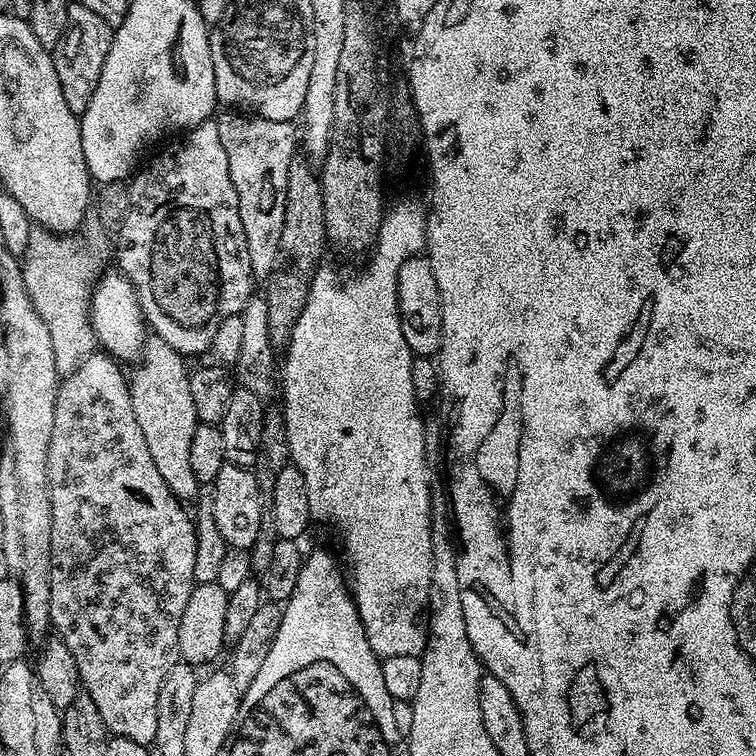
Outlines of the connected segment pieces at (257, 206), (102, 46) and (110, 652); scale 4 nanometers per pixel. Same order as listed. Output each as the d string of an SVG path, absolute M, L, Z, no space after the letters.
M222 112L215 121L226 150L226 162L230 162L230 182L238 190L238 210L250 254L250 270L257 281L264 282L272 273L274 258L278 258L278 242L286 218L286 174L290 174L290 162L298 152L298 128L290 120L274 122L255 114Z
M79 2L69 3L68 28L54 49L54 59L66 106L70 106L75 116L83 116L86 106L90 106L90 98L94 98L98 78L102 78L102 66L106 66L106 54L110 54L113 31L113 25L98 18L94 10L86 10Z
M93 350L81 365L69 376L59 381L56 389L54 406L54 430L50 438L48 451L48 485L50 486L50 618L55 635L66 642L74 662L78 662L78 674L83 691L94 698L98 714L112 736L130 738L130 742L148 746L152 744L154 734L158 731L158 690L162 690L162 678L170 674L170 666L180 660L178 650L178 622L182 622L182 610L190 602L190 594L196 584L194 578L194 550L196 549L196 525L181 500L162 480L154 458L150 458L150 446L142 435L142 426L134 418L134 402L129 377L120 368L115 356L103 350Z

